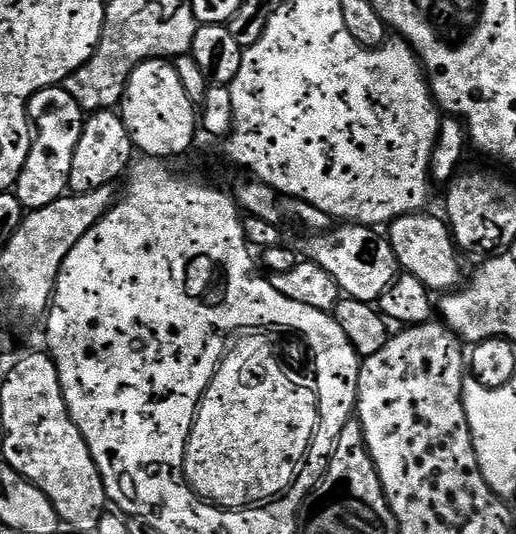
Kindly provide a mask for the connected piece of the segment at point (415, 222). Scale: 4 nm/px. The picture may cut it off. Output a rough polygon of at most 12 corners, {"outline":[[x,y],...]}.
{"outline":[[414,213],[388,224],[404,274],[430,292],[462,282],[446,220]]}

